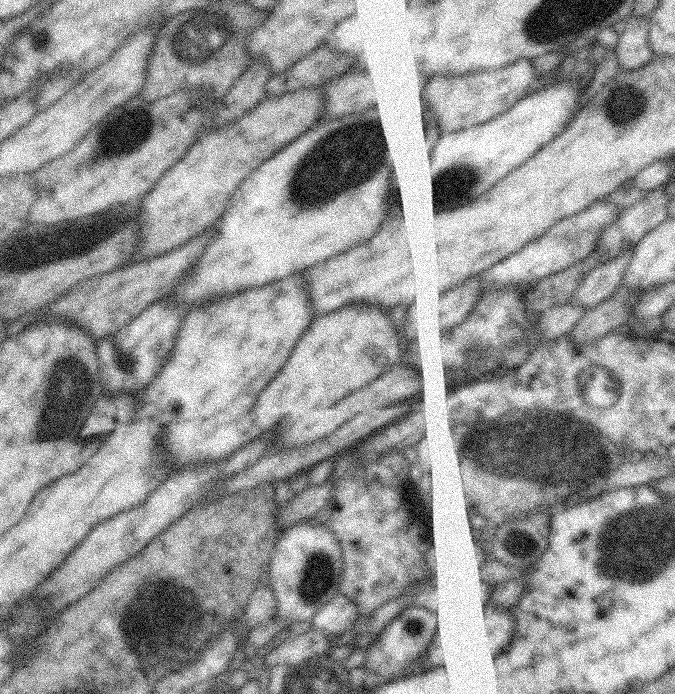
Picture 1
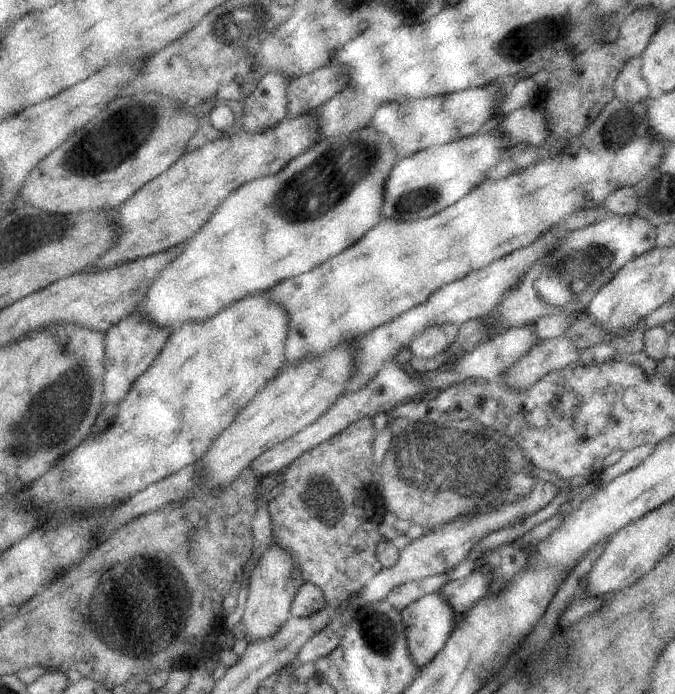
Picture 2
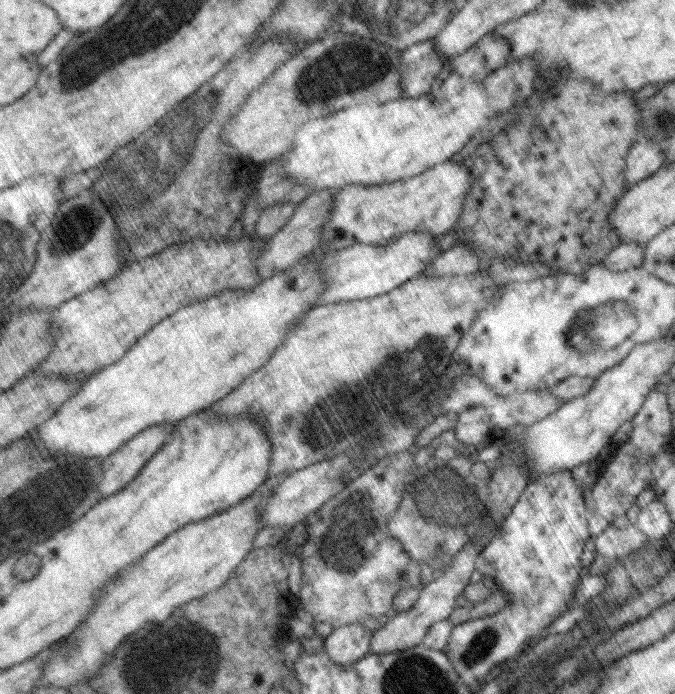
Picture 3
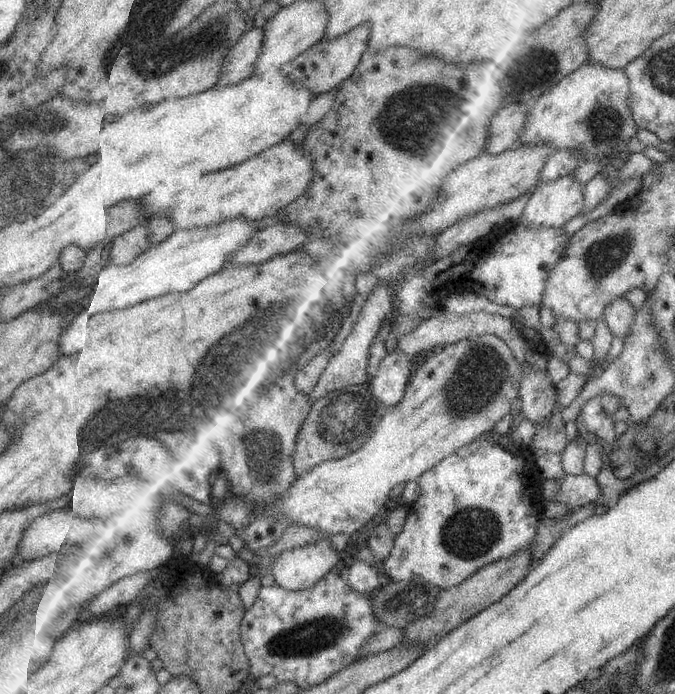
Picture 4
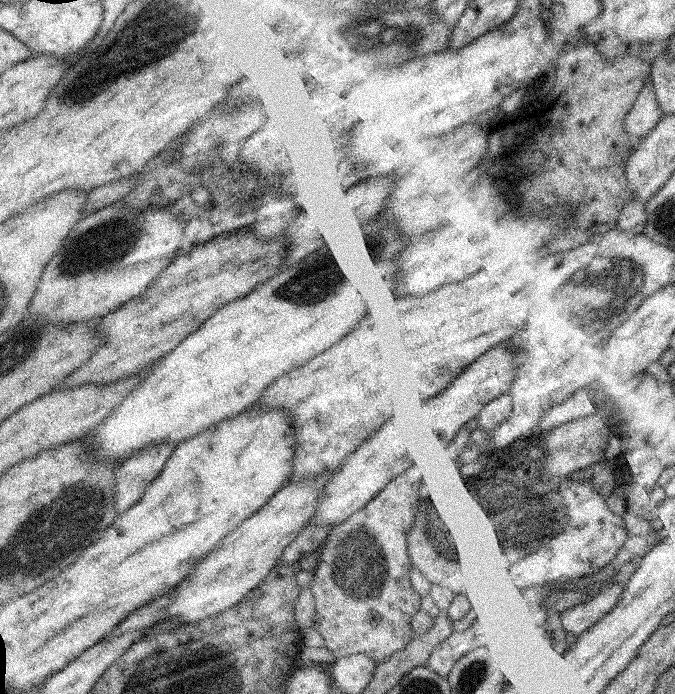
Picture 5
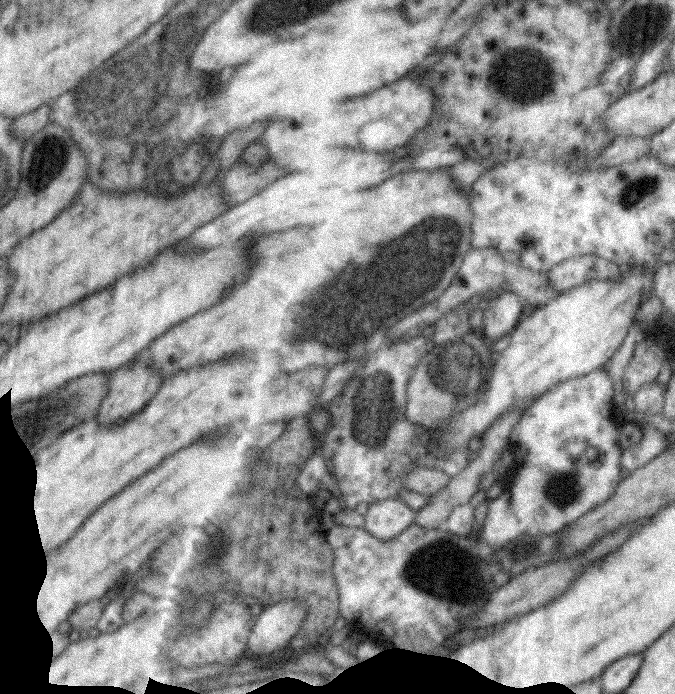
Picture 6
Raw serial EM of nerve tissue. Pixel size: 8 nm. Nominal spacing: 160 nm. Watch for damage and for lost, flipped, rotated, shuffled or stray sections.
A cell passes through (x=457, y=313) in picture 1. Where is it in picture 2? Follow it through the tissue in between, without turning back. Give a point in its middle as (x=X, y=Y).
(x=432, y=342)

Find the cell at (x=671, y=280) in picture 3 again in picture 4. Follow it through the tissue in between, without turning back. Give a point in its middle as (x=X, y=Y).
(x=553, y=203)

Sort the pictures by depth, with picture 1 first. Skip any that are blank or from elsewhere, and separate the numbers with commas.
1, 2, 5, 3, 6, 4

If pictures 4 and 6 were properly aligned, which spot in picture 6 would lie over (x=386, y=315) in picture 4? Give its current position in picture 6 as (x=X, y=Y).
(x=492, y=262)

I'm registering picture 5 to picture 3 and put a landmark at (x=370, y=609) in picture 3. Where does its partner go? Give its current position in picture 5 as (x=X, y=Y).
(x=377, y=631)

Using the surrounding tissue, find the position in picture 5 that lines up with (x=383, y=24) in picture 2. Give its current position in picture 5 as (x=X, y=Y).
(x=419, y=45)

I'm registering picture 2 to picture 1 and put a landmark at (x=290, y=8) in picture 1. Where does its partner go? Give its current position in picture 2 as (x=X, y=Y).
(x=339, y=1)

